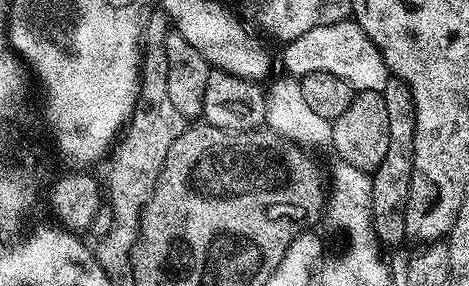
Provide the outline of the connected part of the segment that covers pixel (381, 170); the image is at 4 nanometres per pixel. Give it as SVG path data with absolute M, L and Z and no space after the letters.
M394 76L388 77L381 91L387 121L388 148L384 158L371 174L371 226L376 239L383 242L404 241L403 209L409 196L411 161L413 160L413 136L415 135L415 105L411 89Z

